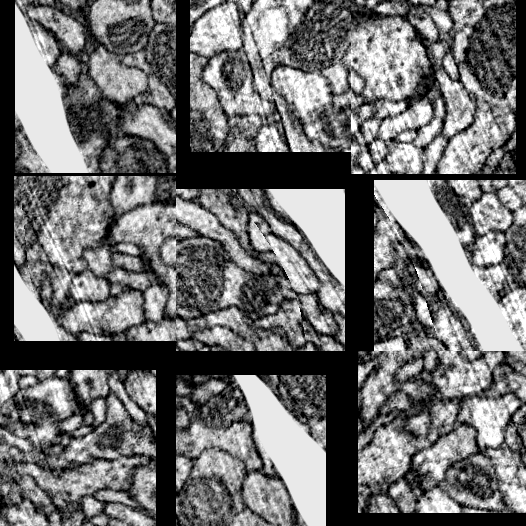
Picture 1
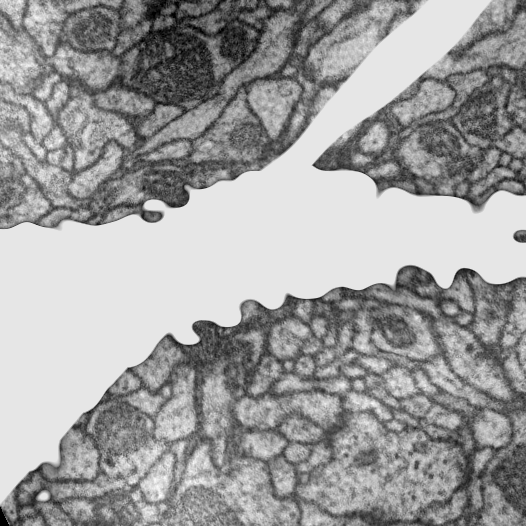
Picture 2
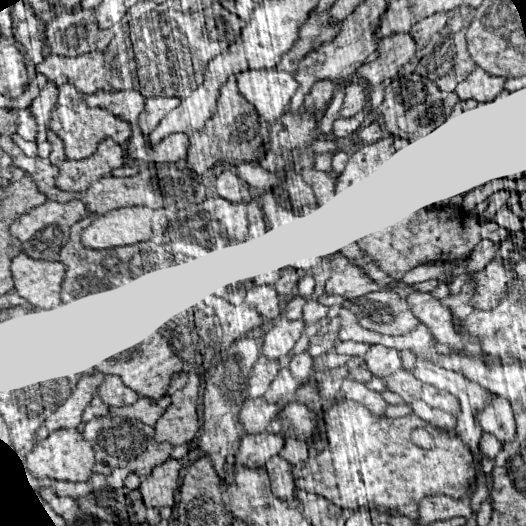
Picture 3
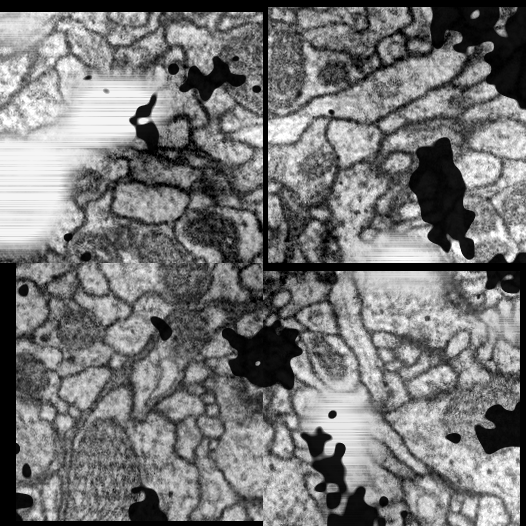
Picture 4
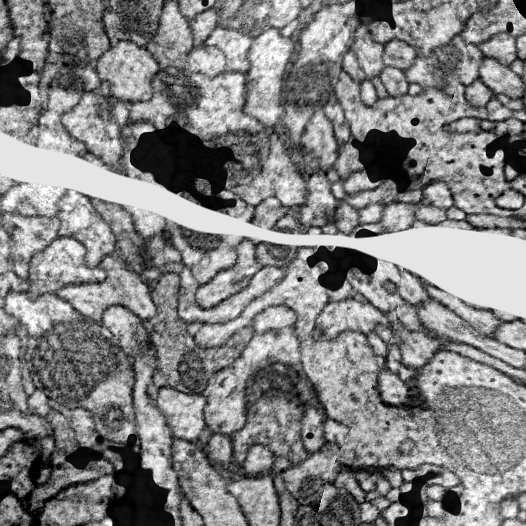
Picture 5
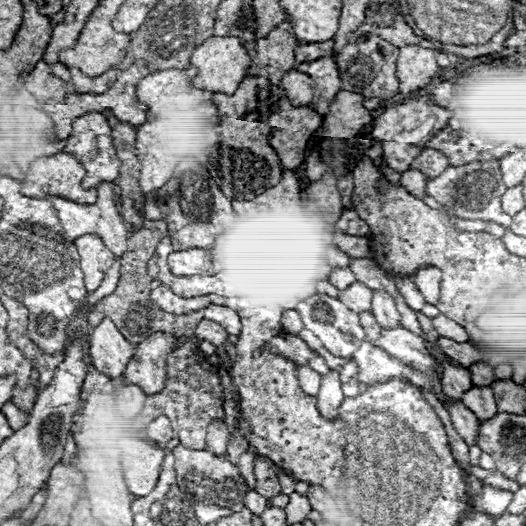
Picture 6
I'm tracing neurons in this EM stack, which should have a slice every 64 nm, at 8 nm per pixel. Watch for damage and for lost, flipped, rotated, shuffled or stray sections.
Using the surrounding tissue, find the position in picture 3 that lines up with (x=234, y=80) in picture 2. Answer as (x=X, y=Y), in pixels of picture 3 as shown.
(x=222, y=66)

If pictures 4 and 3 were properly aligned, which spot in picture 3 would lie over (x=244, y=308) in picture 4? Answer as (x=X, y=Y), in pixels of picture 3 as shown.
(x=262, y=334)

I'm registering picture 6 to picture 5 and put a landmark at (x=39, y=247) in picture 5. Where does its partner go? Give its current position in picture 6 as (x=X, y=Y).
(x=46, y=150)

